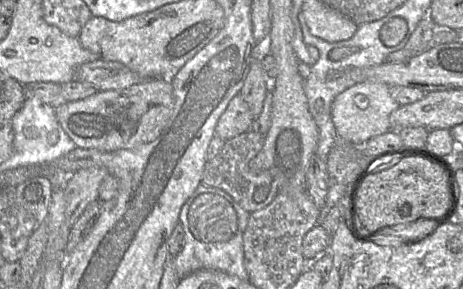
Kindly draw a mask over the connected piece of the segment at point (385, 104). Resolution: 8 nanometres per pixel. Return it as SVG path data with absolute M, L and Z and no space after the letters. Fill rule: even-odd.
M380 82L357 83L336 96L331 105L331 118L339 138L362 144L392 129L391 113L400 105L391 95L391 87Z

